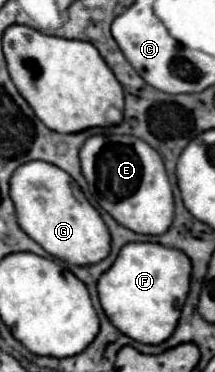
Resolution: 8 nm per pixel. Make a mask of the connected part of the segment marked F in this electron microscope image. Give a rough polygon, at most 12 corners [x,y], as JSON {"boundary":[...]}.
{"boundary":[[126,244],[100,276],[108,320],[162,344],[190,286],[184,252]]}

